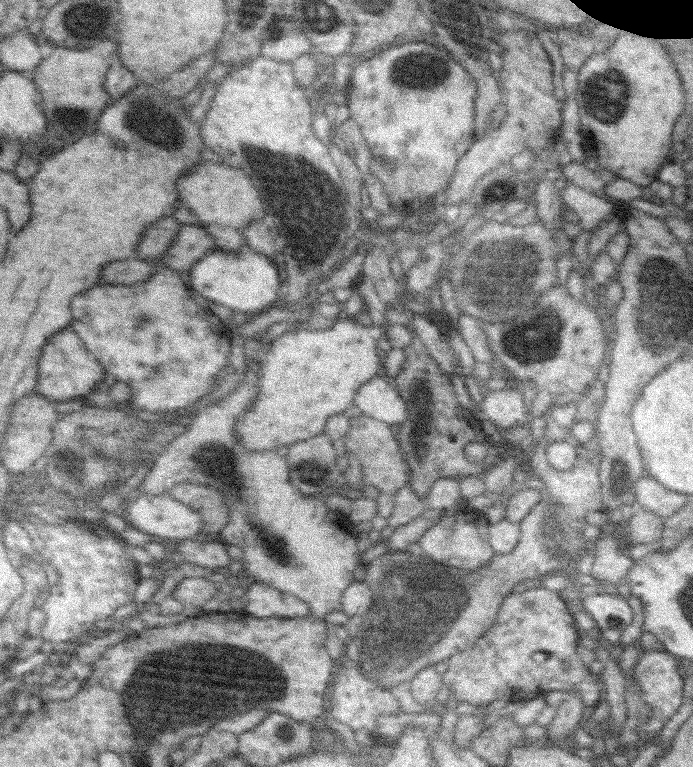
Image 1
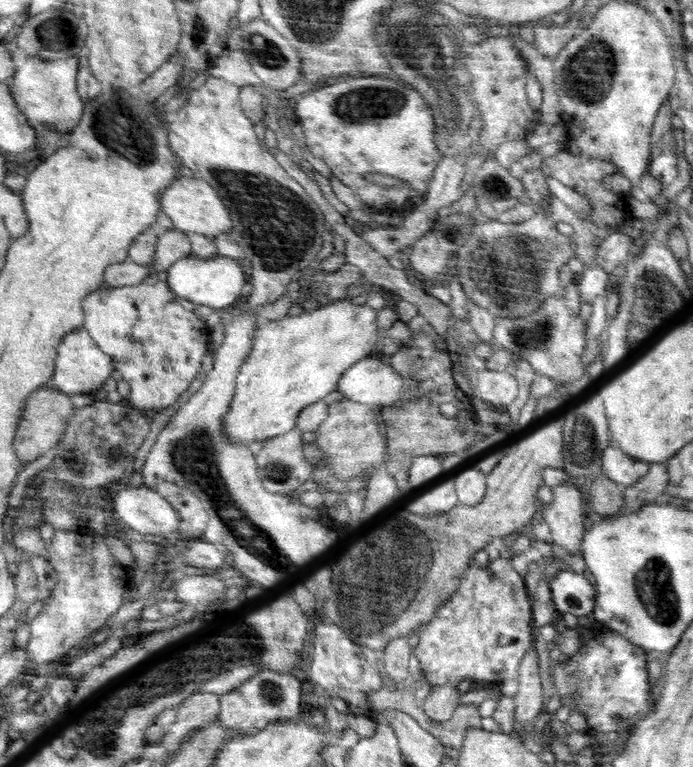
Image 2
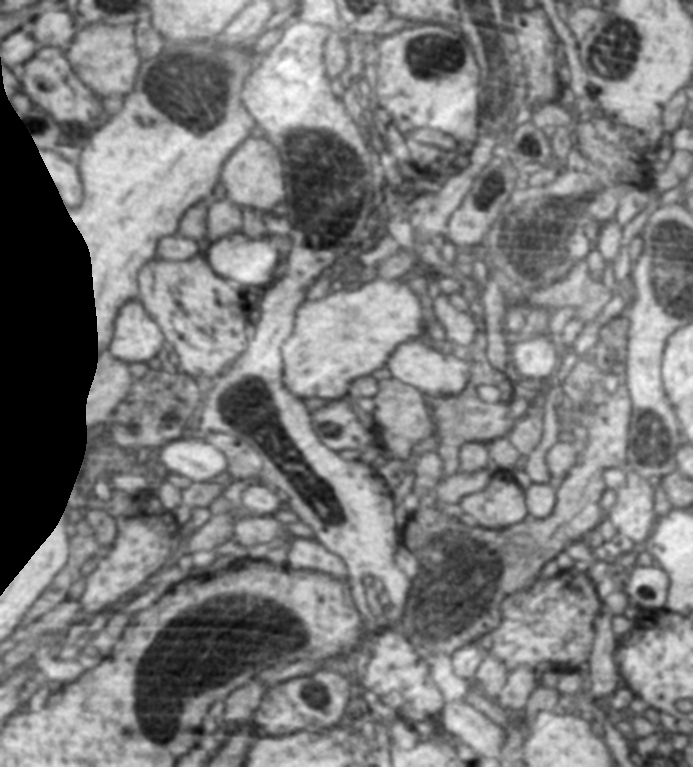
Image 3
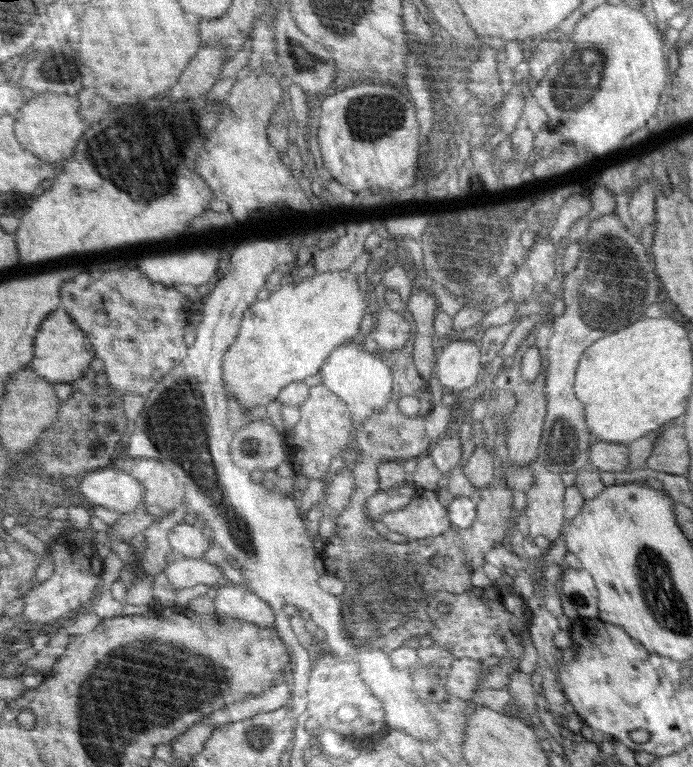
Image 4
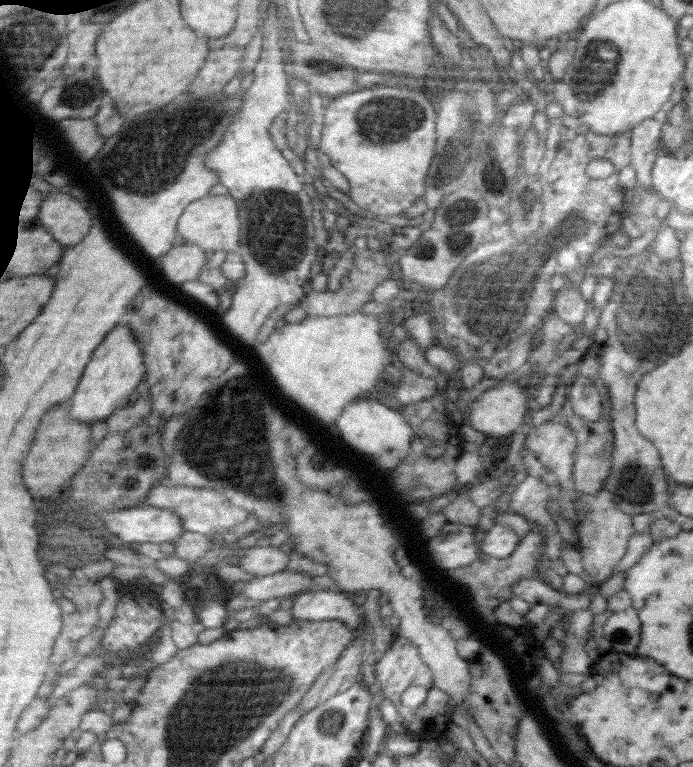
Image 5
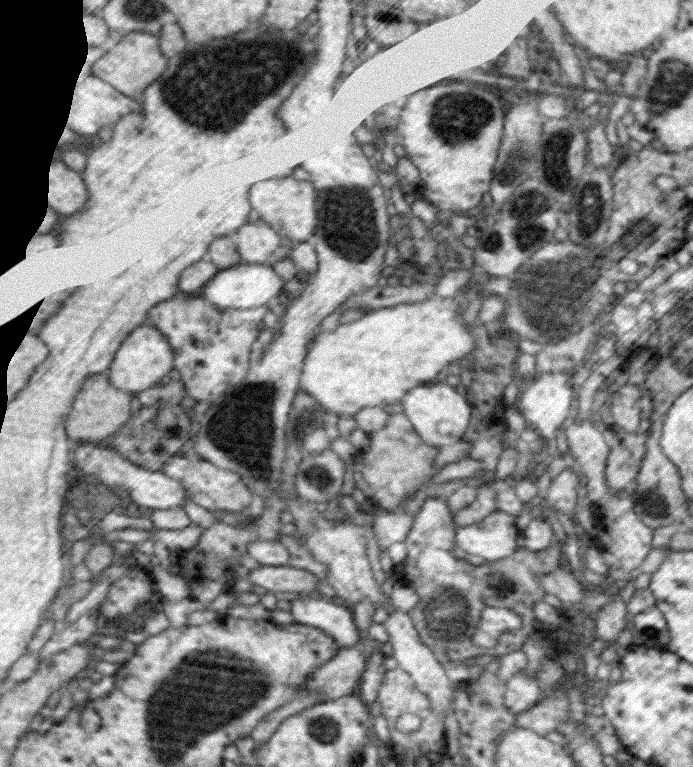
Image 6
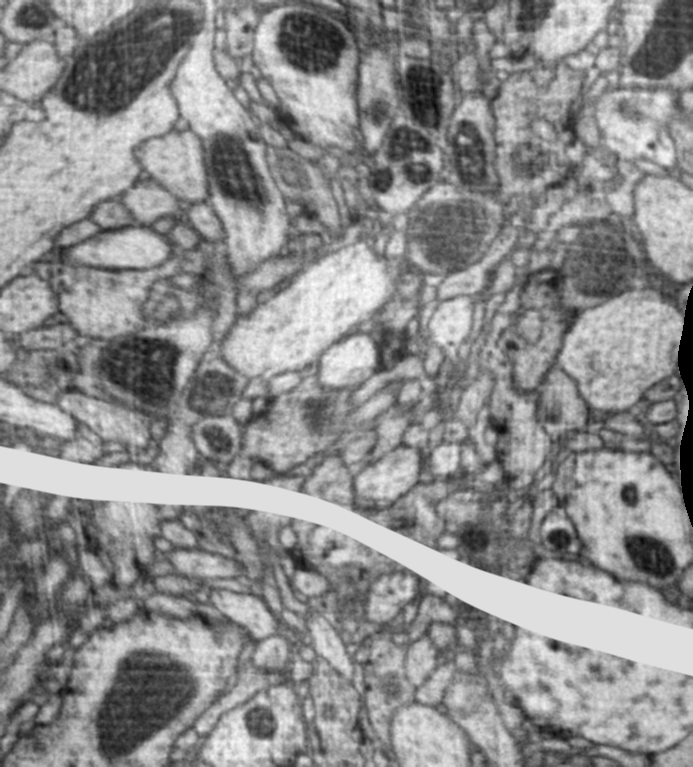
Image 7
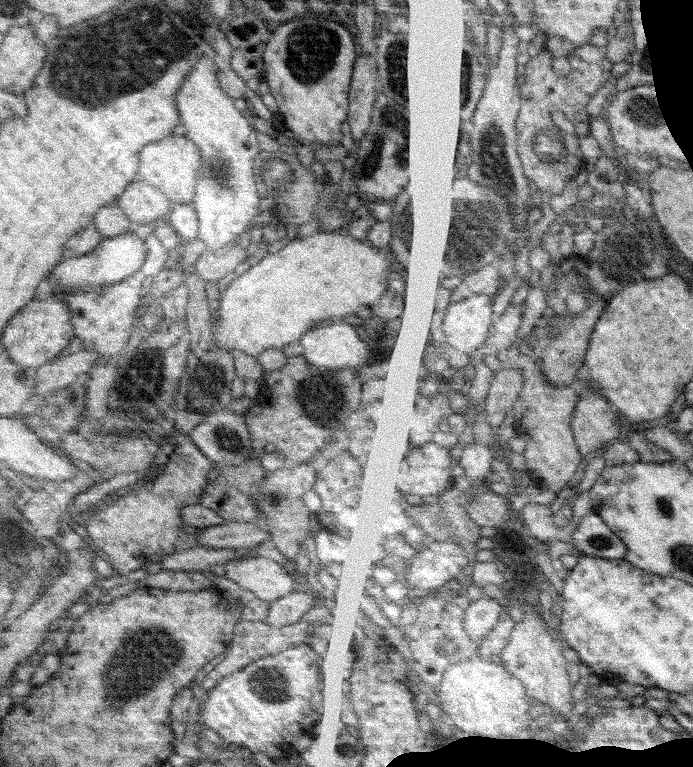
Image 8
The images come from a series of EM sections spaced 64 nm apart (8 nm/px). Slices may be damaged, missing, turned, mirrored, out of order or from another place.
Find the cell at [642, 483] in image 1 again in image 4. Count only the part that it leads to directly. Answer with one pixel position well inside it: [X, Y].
[606, 456]

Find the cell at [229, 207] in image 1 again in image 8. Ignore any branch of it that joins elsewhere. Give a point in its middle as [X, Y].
[173, 165]

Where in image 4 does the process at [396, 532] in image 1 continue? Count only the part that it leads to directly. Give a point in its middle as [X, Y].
[388, 501]

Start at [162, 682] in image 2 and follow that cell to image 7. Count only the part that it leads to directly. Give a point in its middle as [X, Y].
[104, 765]

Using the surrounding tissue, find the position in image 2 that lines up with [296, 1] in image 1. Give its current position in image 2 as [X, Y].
[236, 31]

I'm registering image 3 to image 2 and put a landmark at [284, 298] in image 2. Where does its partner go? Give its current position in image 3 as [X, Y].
[321, 278]

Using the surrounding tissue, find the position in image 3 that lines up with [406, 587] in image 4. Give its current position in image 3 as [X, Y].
[477, 579]

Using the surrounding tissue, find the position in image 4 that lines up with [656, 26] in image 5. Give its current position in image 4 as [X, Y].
[644, 28]

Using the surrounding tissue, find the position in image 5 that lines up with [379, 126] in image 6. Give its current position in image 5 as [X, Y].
[303, 134]

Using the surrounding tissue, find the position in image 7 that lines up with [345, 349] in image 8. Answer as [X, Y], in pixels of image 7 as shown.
[362, 359]

